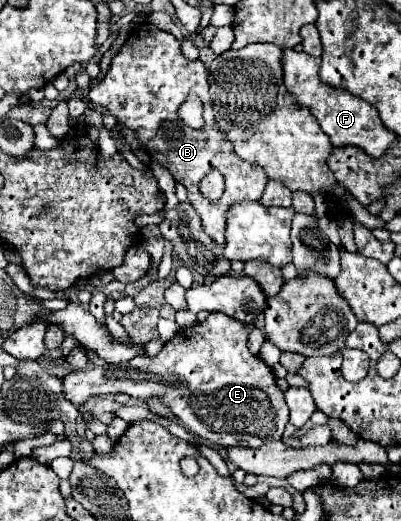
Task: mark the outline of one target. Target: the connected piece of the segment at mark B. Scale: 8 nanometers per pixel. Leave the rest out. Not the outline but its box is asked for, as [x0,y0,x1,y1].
[89,22,267,246]

